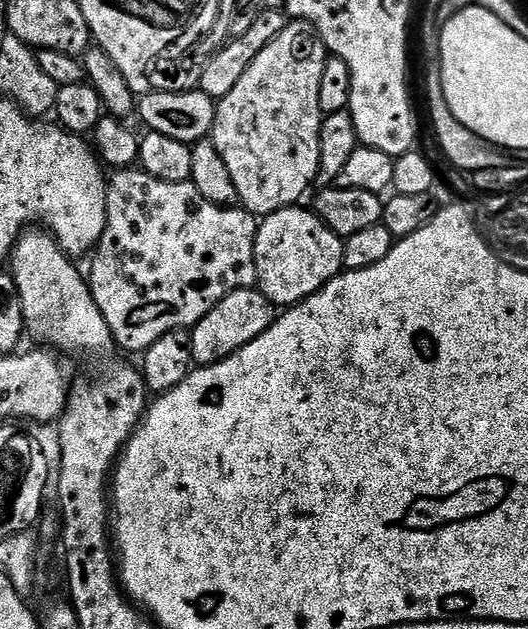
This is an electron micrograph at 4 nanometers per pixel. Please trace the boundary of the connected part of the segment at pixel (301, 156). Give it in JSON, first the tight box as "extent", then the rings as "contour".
{"extent":[211,21,327,216],"contour":[[[290,21],[251,60],[251,68],[243,72],[239,84],[227,92],[216,103],[217,111],[211,131],[213,146],[223,156],[227,172],[231,172],[231,184],[235,184],[237,201],[254,216],[274,214],[277,210],[288,210],[302,200],[312,187],[319,172],[319,132],[323,117],[319,108],[319,83],[323,76],[323,64],[327,51],[317,30],[309,22]]]}

